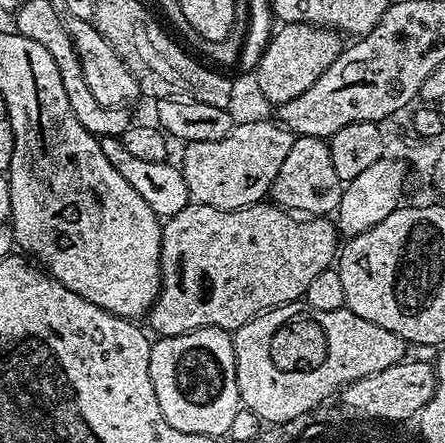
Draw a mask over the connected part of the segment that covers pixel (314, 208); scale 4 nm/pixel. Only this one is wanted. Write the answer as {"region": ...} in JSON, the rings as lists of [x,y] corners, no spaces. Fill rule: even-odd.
{"region":[[[296,136],[289,155],[281,162],[281,171],[277,171],[277,179],[273,179],[269,197],[280,209],[299,215],[331,215],[339,208],[343,187],[333,167],[330,144],[321,137]]]}

